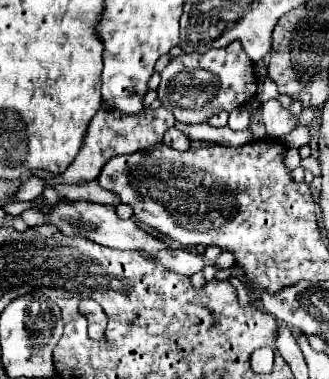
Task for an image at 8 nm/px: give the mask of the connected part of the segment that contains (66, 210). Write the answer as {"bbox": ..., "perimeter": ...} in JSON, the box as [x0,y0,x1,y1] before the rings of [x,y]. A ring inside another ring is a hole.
{"bbox":[38,197,166,255],"perimeter":[[[38,197],[38,209],[44,211],[48,215],[48,223],[56,225],[62,233],[66,233],[68,237],[86,237],[90,241],[96,241],[100,245],[112,247],[112,249],[142,249],[150,255],[156,255],[158,251],[166,249],[166,243],[150,233],[146,233],[144,229],[140,229],[132,219],[124,221],[116,215],[116,209],[110,205],[96,205],[96,203],[88,203],[88,201],[62,201],[56,205],[56,209],[50,209],[48,205],[42,205],[42,199]]]}

